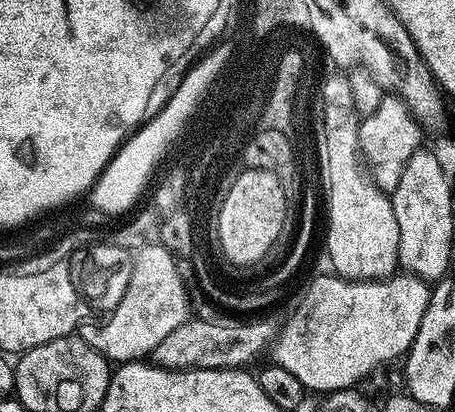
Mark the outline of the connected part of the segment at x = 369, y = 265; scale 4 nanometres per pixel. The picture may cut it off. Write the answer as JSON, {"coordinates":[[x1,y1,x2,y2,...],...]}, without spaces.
{"coordinates":[[339,74,321,82,323,135,319,138,319,170,327,181,327,254,335,269,332,271,340,278,352,282,386,280,399,266,397,216,393,216,390,197,368,171,363,171,365,162,359,146,361,115,353,102,349,80]]}

